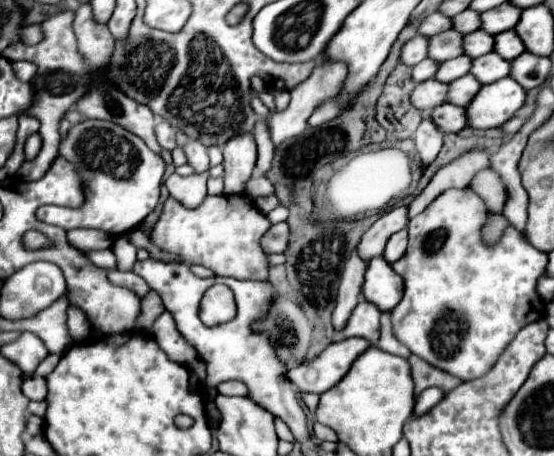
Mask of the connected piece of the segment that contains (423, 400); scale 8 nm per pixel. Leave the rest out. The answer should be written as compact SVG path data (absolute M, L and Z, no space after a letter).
M428 387L428 389L424 389L424 391L416 397L414 415L420 417L420 415L428 413L428 411L430 411L442 397L444 397L444 393L442 393L442 389L438 389L438 387Z

